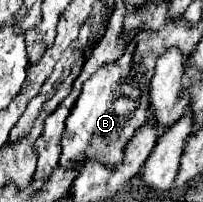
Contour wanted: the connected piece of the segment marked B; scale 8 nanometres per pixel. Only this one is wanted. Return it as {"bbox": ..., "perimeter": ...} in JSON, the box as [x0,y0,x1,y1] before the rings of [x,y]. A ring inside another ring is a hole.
{"bbox":[59,45,157,167],"perimeter":[[[129,45],[115,63],[99,67],[91,79],[83,83],[81,95],[67,117],[67,129],[61,139],[63,151],[59,163],[63,167],[85,163],[87,159],[97,159],[107,167],[115,167],[119,161],[123,161],[125,145],[147,119],[151,77],[157,61],[155,53],[145,53],[139,61],[135,61],[133,49],[135,45]]]}

